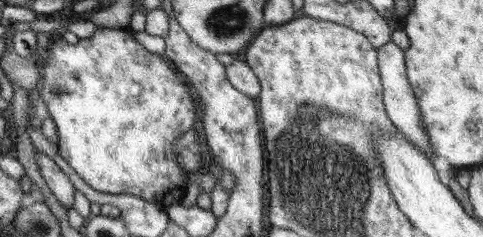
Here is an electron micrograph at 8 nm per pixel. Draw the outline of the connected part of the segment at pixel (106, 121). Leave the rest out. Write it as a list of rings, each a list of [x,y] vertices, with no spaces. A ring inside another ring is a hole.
[[[97,27],[93,36],[81,39],[77,44],[70,44],[68,41],[55,40],[53,44],[48,46],[47,56],[43,58],[43,66],[41,66],[40,73],[42,74],[42,81],[38,86],[39,96],[42,102],[47,106],[49,114],[56,126],[56,133],[59,137],[58,145],[59,154],[69,163],[69,166],[80,176],[93,190],[98,190],[107,194],[124,194],[133,195],[141,198],[143,201],[155,204],[166,210],[172,205],[181,204],[181,196],[185,186],[188,186],[188,174],[185,170],[177,166],[175,162],[175,154],[173,154],[173,142],[179,138],[181,132],[187,132],[193,128],[195,118],[197,118],[197,110],[200,110],[194,98],[190,84],[187,84],[186,78],[182,74],[175,72],[175,66],[163,60],[159,54],[151,54],[150,51],[145,50],[141,44],[137,44],[131,36],[130,28],[127,29],[113,29],[106,27]]]

